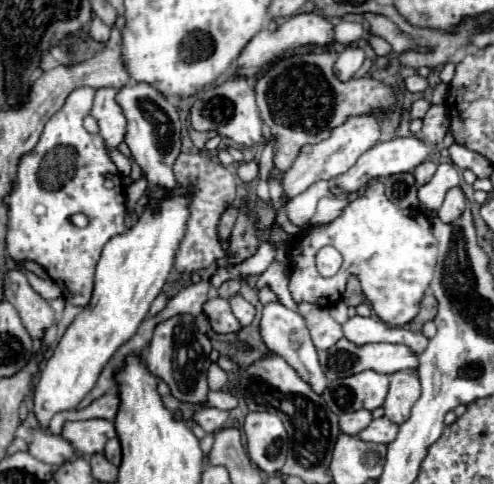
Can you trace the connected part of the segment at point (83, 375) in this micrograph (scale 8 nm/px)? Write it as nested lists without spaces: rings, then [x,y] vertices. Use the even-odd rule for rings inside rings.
[[[174,188],[170,200],[162,200],[160,192],[152,194],[152,204],[144,210],[136,226],[120,236],[108,240],[102,258],[96,266],[94,294],[90,304],[74,318],[64,332],[52,358],[40,372],[34,388],[34,414],[42,430],[48,428],[52,416],[64,410],[76,410],[86,394],[96,386],[100,372],[116,354],[116,350],[132,338],[156,296],[162,292],[170,270],[174,268],[174,254],[186,232],[188,198],[182,188]]]

